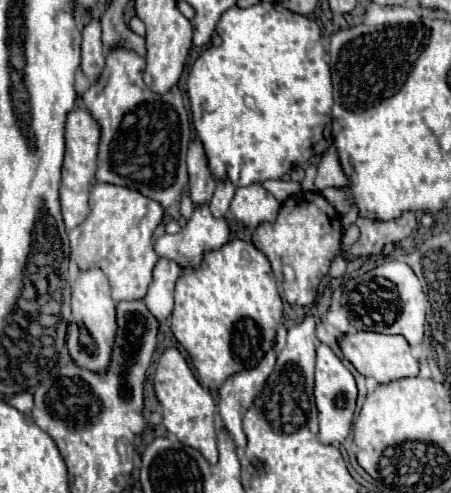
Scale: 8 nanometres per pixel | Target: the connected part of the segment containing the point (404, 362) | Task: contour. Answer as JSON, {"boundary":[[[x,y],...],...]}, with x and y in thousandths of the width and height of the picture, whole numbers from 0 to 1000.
{"boundary":[[[796,671],[787,680],[765,680],[752,692],[752,704],[756,704],[761,720],[783,736],[783,744],[800,761],[827,765],[840,777],[863,777],[863,773],[880,773],[880,769],[898,769],[898,765],[920,765],[929,757],[929,736],[911,720],[907,696],[889,680],[845,680],[845,675]]]}

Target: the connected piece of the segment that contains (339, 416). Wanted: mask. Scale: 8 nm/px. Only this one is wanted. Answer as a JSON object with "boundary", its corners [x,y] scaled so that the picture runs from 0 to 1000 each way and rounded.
{"boundary":[[[703,700],[703,748],[698,748],[698,822],[707,834],[707,895],[721,903],[761,899],[778,874],[783,834],[792,809],[792,781],[778,753],[756,736],[756,728],[734,712],[729,700]]]}

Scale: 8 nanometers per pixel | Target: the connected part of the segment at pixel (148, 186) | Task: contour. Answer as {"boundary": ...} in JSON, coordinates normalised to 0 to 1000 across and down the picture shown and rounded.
{"boundary":[[[268,91],[251,95],[237,108],[233,148],[202,168],[202,176],[184,189],[184,209],[202,225],[202,233],[224,254],[224,290],[220,290],[220,335],[215,335],[215,367],[273,375],[322,391],[353,408],[366,424],[366,448],[397,444],[397,408],[401,387],[415,375],[415,339],[410,339],[410,302],[419,298],[424,282],[424,254],[419,229],[406,213],[401,185],[392,176],[375,181],[361,193],[330,185],[317,168],[317,120],[290,103],[273,99]]]}

